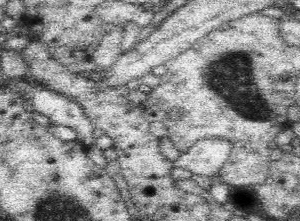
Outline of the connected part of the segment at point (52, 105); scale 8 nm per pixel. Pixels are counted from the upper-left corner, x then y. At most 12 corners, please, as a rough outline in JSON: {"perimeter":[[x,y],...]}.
{"perimeter":[[22,78],[32,109],[68,127],[84,146],[96,146],[94,123],[80,103]]}

